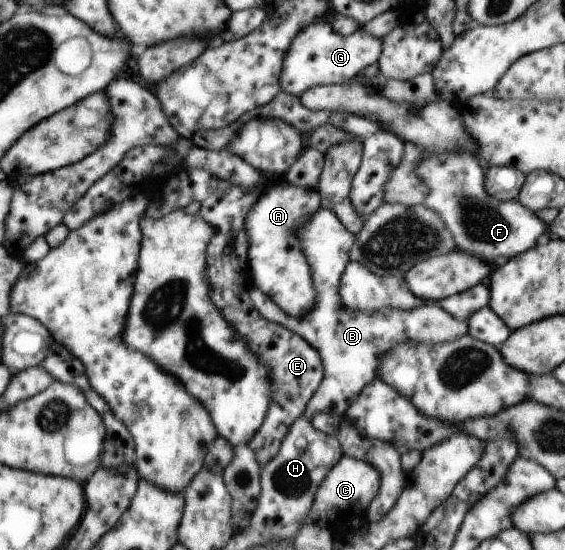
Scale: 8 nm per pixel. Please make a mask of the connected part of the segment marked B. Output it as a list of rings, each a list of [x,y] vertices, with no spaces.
[[[319,208],[307,218],[301,228],[295,230],[295,237],[299,240],[299,249],[309,266],[311,285],[316,294],[313,308],[298,319],[281,310],[281,307],[255,284],[248,292],[252,305],[266,321],[281,325],[303,337],[321,359],[323,376],[319,388],[311,396],[309,406],[306,405],[304,410],[307,420],[329,410],[335,410],[338,415],[345,414],[365,384],[376,378],[374,370],[380,354],[395,343],[412,340],[437,344],[467,333],[465,321],[455,320],[435,303],[425,303],[411,310],[384,308],[370,313],[351,312],[346,309],[338,295],[338,284],[350,260],[348,252],[354,244],[354,234],[350,233],[331,211]]]

